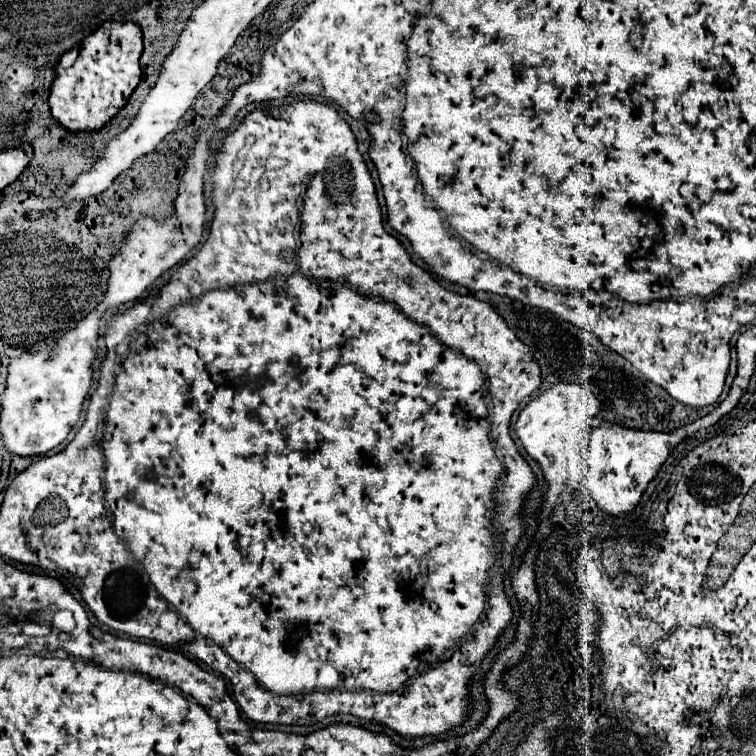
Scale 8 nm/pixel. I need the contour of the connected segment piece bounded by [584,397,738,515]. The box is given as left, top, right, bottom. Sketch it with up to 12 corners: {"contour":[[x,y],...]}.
{"contour":[[738,399],[678,431],[602,423],[586,433],[586,481],[610,515],[630,513],[671,452]]}

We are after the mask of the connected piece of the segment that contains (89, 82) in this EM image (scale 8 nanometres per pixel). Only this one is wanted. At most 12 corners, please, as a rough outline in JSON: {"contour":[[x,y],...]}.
{"contour":[[104,23],[50,89],[68,131],[100,131],[142,79],[142,31]]}

